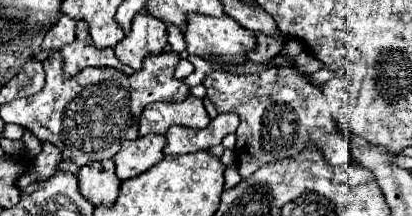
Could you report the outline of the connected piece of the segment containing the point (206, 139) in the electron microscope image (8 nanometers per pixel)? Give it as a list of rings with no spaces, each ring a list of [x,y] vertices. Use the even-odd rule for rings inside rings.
[[[225,113],[217,115],[205,129],[189,129],[189,127],[171,127],[167,131],[167,145],[163,149],[165,155],[183,155],[193,151],[207,151],[213,145],[219,145],[225,135],[235,133],[239,127],[239,115]]]

